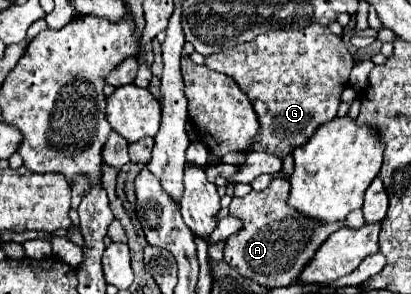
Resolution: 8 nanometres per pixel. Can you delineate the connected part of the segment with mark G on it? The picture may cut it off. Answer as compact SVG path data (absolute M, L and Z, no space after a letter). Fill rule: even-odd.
M312 23L302 31L280 29L258 35L250 43L206 57L204 65L230 75L248 95L260 119L260 133L250 151L280 155L284 161L296 147L306 145L320 125L336 117L340 93L348 85L354 59L342 37L332 35L320 23Z

